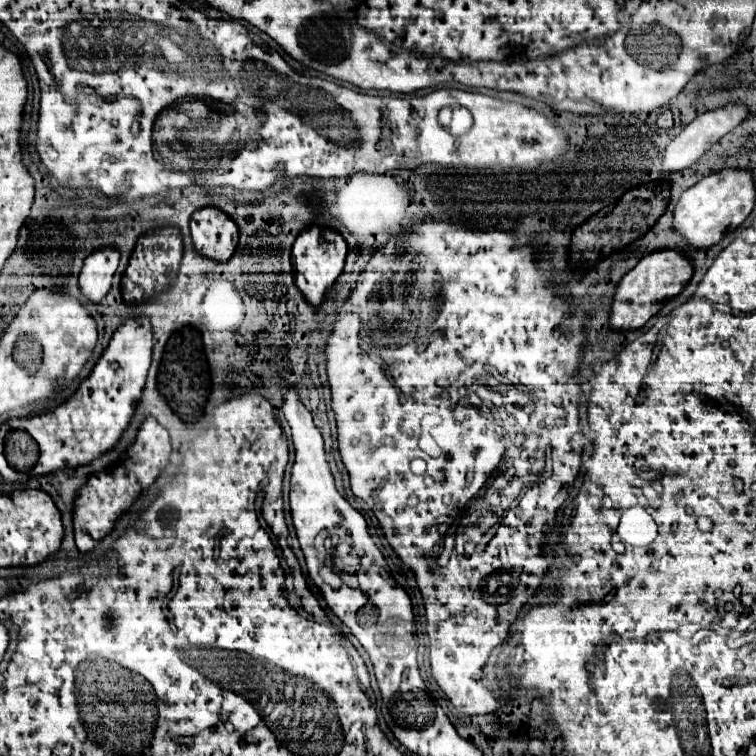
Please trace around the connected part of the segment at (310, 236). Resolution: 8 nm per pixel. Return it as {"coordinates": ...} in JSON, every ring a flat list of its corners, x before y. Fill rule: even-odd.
{"coordinates":[[309,225,297,235,291,255,293,255,293,275,297,287,301,289,305,299,309,299,309,303,321,305,325,301,327,289,335,283,335,279,343,271,345,257,347,257,345,239,339,235,339,231,327,225]]}

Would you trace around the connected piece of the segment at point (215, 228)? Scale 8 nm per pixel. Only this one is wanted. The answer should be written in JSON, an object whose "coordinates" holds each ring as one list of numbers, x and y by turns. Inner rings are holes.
{"coordinates":[[203,207,191,215,191,237,199,255,225,261,237,249,239,229,235,221,217,207]]}

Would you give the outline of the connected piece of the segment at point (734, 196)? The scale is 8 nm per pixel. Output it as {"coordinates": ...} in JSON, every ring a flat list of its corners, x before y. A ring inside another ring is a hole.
{"coordinates":[[725,167,687,189,675,207,675,229,693,245,707,247,719,243,731,227,731,233,749,217,755,207,755,181,751,169]]}

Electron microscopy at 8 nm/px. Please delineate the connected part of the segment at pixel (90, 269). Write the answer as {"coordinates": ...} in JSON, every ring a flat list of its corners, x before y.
{"coordinates":[[99,247,95,249,83,263,81,275,79,275,79,285,83,295,93,301,99,303,111,289,111,279,113,273,119,265,119,251,117,247]]}

